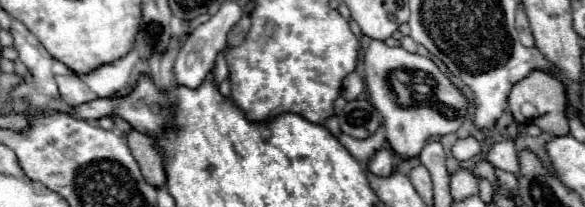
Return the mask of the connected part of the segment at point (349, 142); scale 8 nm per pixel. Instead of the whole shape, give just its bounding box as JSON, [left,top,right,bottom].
[340,128,386,164]

